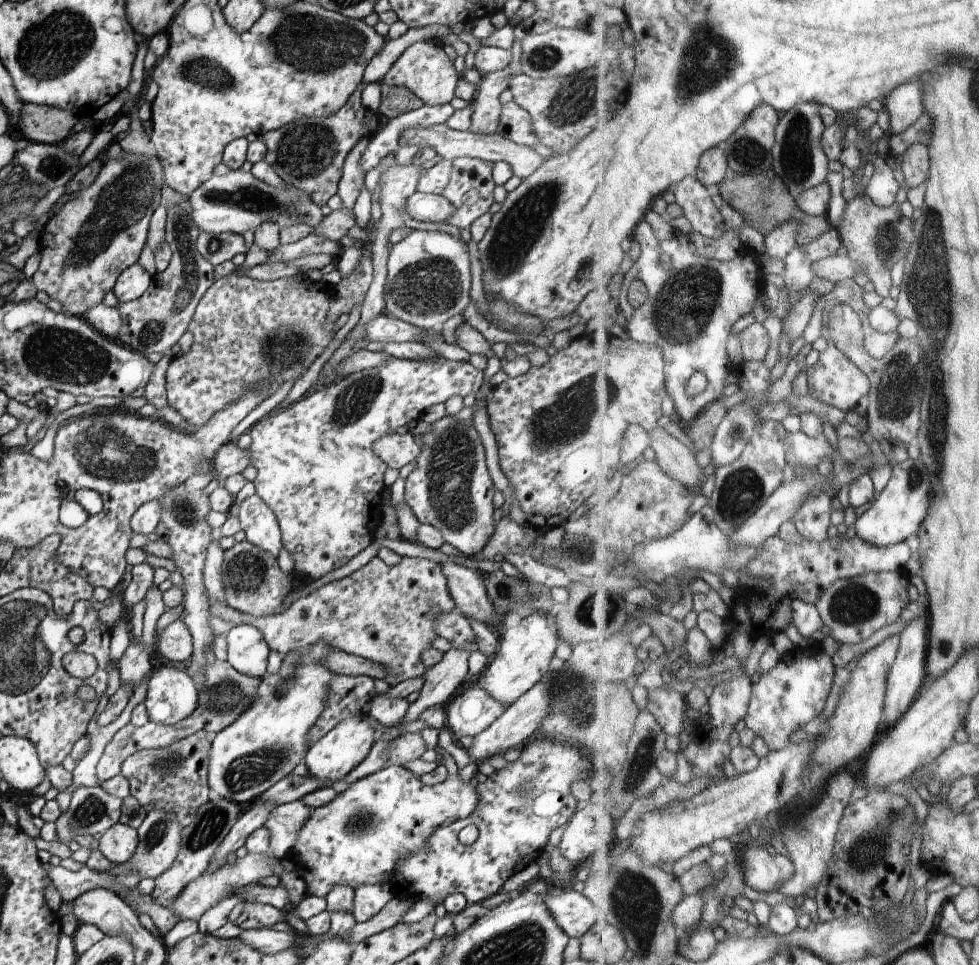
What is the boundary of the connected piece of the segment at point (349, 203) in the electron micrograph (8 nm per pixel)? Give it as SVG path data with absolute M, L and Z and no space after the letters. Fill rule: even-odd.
M373 137L362 138L354 150L346 156L346 162L343 166L343 176L340 180L338 186L338 196L342 202L342 210L348 210L348 212L353 212L356 200L360 195L360 190L362 190L362 184L365 184L365 174L360 168L360 160L362 159L362 152L366 150L368 142Z

